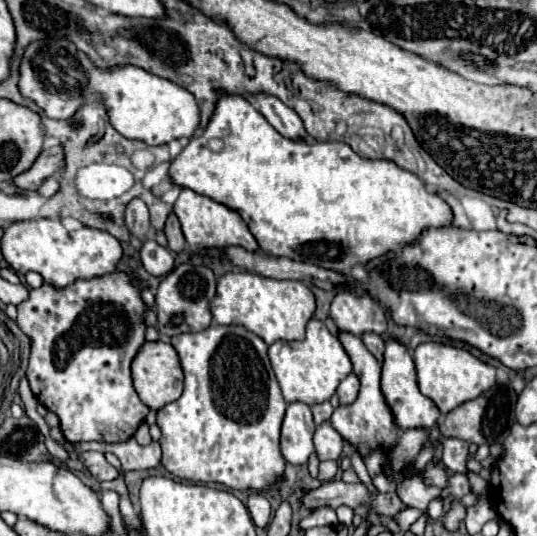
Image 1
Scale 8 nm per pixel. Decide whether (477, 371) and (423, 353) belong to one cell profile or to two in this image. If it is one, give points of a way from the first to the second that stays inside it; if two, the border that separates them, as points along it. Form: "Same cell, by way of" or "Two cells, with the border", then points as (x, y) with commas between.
Same cell, by way of (451, 365), (424, 350)

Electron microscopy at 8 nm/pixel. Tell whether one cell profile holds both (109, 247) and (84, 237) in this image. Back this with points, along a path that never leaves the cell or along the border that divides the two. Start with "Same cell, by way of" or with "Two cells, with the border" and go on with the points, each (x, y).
Same cell, by way of (97, 242)

